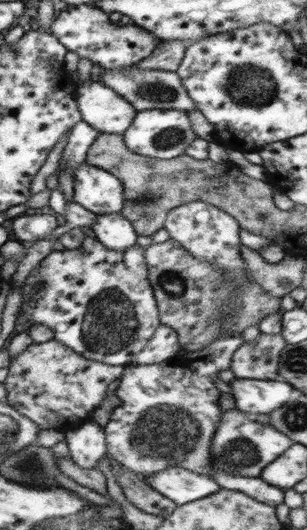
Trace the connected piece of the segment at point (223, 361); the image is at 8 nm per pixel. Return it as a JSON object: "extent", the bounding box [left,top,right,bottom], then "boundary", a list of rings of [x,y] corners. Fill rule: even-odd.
{"extent":[105,335,284,507],"boundary":[[[219,335],[208,347],[188,352],[178,350],[172,358],[168,358],[160,363],[150,365],[134,365],[131,368],[124,367],[121,373],[119,386],[116,388],[116,396],[122,405],[114,407],[109,421],[105,426],[105,442],[107,453],[121,463],[126,469],[142,475],[153,475],[157,471],[169,467],[183,467],[188,471],[194,471],[200,475],[205,475],[210,479],[216,480],[219,486],[224,489],[234,489],[241,491],[252,499],[275,507],[284,501],[284,490],[270,485],[260,476],[247,478],[234,475],[222,470],[215,470],[213,459],[211,458],[211,445],[214,432],[218,427],[222,409],[218,400],[220,390],[216,388],[214,380],[219,378],[220,371],[231,366],[234,352],[242,346],[241,335]]]}

